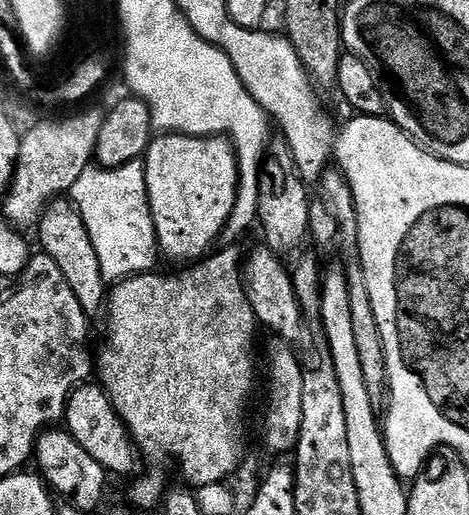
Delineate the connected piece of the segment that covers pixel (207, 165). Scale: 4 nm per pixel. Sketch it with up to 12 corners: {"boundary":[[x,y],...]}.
{"boundary":[[161,134],[143,157],[157,247],[197,262],[237,201],[224,136]]}

